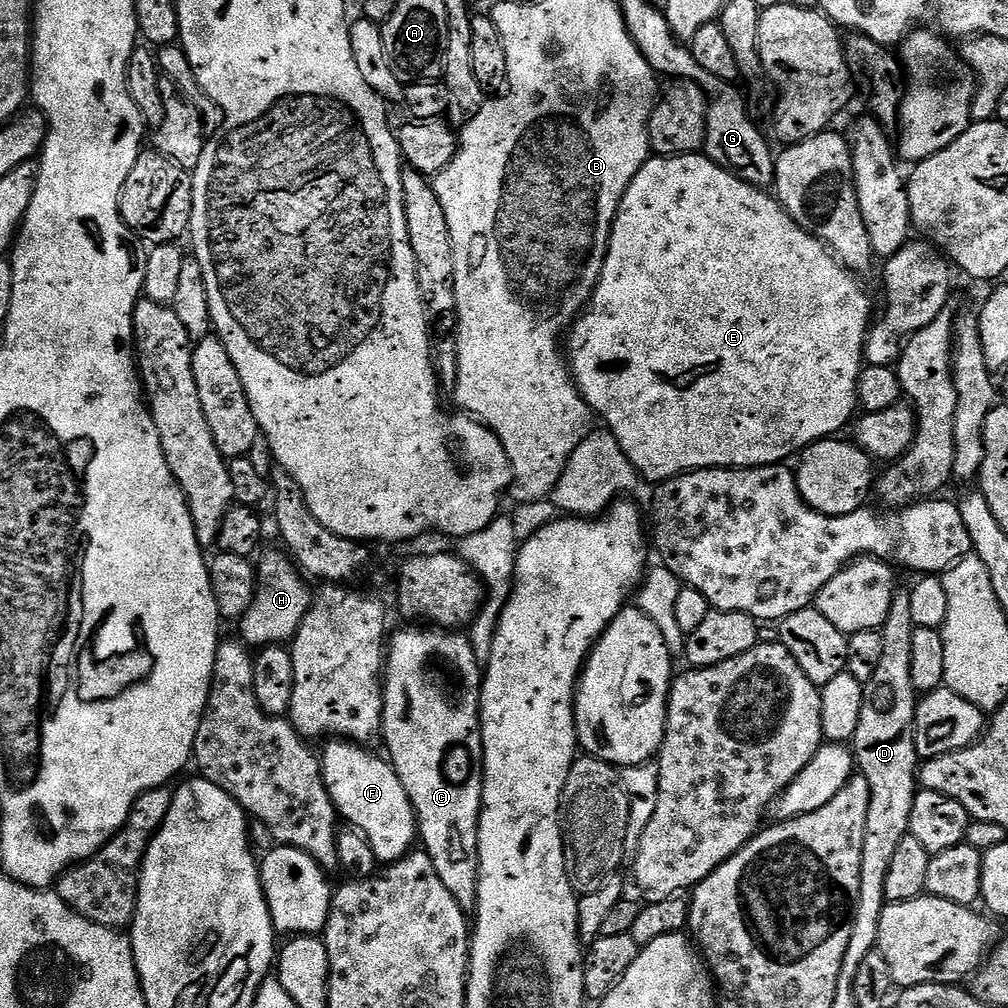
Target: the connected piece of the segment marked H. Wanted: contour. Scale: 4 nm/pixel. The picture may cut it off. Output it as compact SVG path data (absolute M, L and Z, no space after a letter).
M283 551L280 552L268 552L264 557L259 557L256 597L244 617L238 621L239 635L245 645L280 646L291 641L302 618L312 607L314 592L300 581L301 573L297 565Z

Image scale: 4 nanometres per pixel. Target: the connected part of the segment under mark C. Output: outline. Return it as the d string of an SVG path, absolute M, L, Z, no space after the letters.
M443 626L433 629L433 632L400 632L393 640L391 637L387 645L386 667L382 673L382 741L388 747L392 768L416 811L423 851L431 858L446 890L454 894L458 906L472 910L476 907L478 894L480 810L484 807L484 747L480 729L482 662L476 656L471 639L463 631Z

